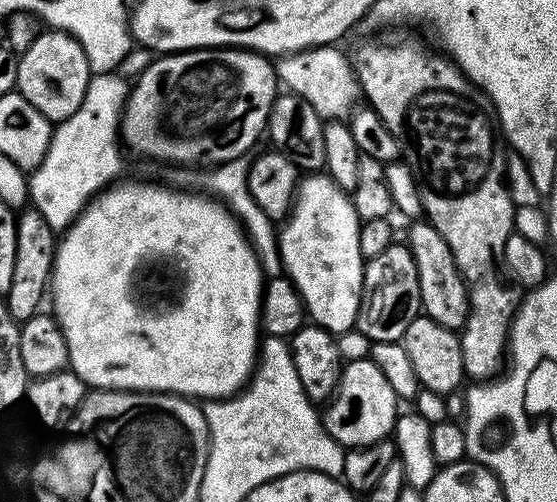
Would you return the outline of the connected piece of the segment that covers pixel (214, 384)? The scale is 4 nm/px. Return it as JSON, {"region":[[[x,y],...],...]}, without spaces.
{"region":[[[116,182],[114,185],[108,186],[99,192],[84,206],[83,210],[75,216],[73,222],[62,232],[61,238],[58,240],[55,255],[54,266],[51,268],[51,276],[49,282],[49,303],[55,306],[53,316],[59,323],[60,329],[67,342],[67,357],[69,360],[70,370],[76,375],[83,378],[84,383],[91,389],[102,389],[104,391],[166,391],[172,395],[182,395],[190,397],[195,401],[206,401],[208,399],[230,399],[232,395],[239,394],[244,387],[251,381],[257,366],[257,360],[261,350],[261,308],[265,302],[265,272],[263,264],[260,262],[260,254],[244,230],[244,226],[239,219],[218,198],[212,197],[210,194],[194,195],[191,191],[174,191],[171,187],[154,187],[151,183],[123,183]]]}

